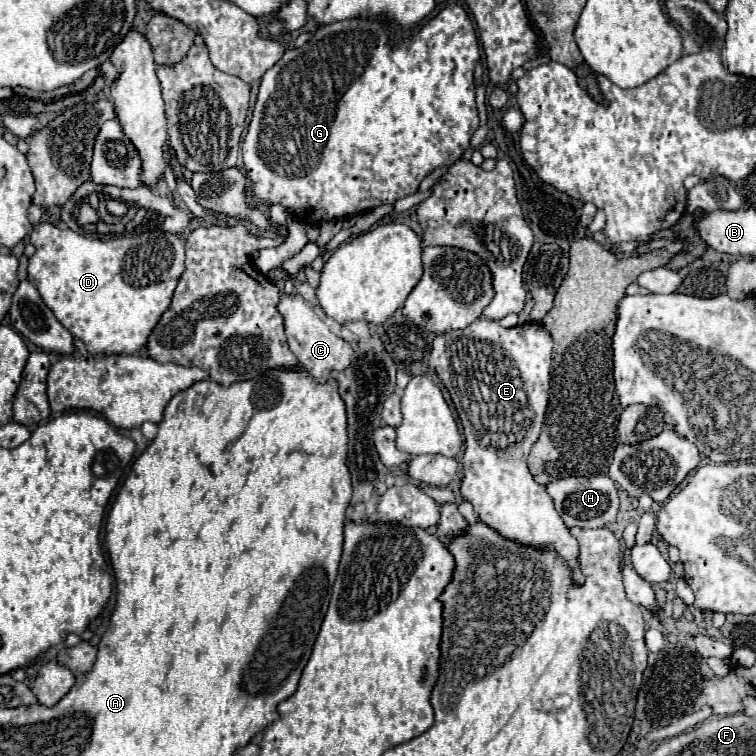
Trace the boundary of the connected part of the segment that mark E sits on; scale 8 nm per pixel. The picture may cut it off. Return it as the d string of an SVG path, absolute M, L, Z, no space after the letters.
M481 317L465 329L437 335L431 345L429 367L435 369L449 389L463 423L463 499L469 501L479 519L501 537L539 551L553 547L571 569L571 581L581 585L585 577L577 567L577 541L555 511L553 499L545 487L535 483L527 467L527 455L545 419L551 381L551 349L553 337L539 323L505 329L497 321Z

